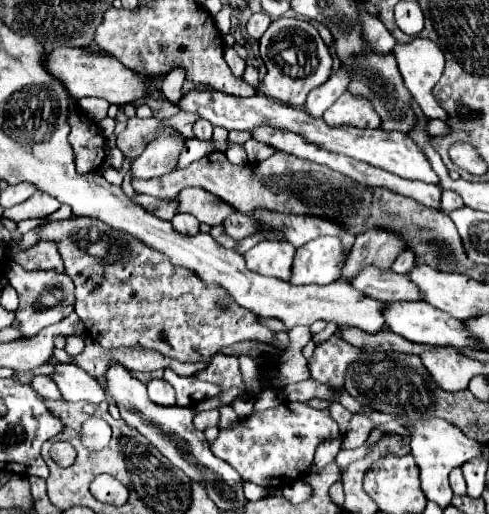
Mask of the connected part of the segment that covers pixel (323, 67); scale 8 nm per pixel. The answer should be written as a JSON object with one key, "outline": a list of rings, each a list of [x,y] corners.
{"outline":[[[281,17],[281,21],[273,21],[259,39],[259,49],[261,49],[261,59],[267,65],[267,75],[265,81],[257,85],[257,93],[277,99],[285,105],[303,107],[309,91],[323,85],[331,75],[333,59],[329,55],[329,49],[319,37],[319,31],[307,21],[295,21],[289,17]]]}

